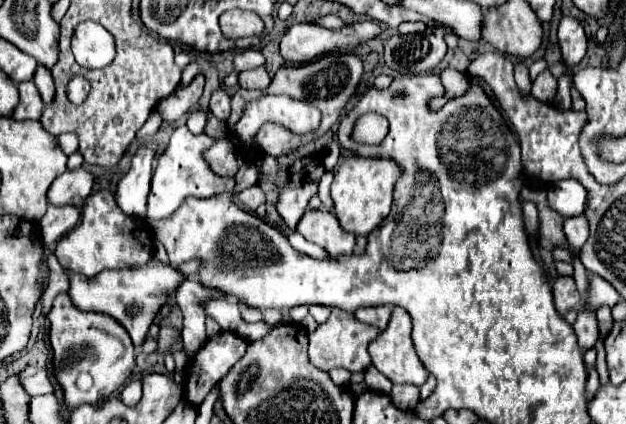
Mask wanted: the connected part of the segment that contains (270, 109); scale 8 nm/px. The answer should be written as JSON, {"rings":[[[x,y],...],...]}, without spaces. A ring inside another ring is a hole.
{"rings":[[[267,95],[257,101],[253,101],[239,121],[233,125],[233,129],[225,131],[225,137],[231,139],[231,135],[238,137],[249,147],[253,145],[253,137],[257,135],[259,127],[267,121],[285,123],[293,133],[305,135],[319,127],[321,113],[315,105],[303,99],[291,99],[285,95]]]}

